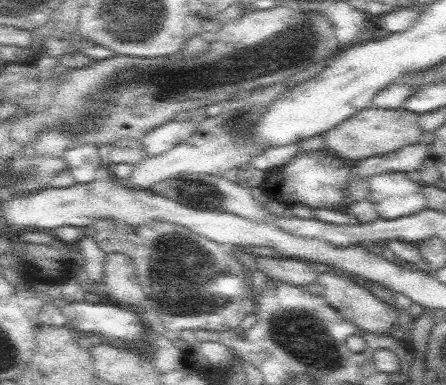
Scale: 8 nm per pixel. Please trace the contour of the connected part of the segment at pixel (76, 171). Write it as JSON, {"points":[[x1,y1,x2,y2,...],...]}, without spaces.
{"points":[[74,145,63,154,68,162,68,171,80,184,88,184,95,179,95,173,106,159,100,156,99,147,94,145]]}

